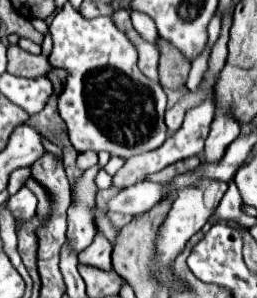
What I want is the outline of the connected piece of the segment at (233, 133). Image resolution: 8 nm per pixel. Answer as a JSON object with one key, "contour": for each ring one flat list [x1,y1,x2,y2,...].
{"contour":[[217,111,215,119,211,123,209,139,207,139,205,149,201,153,203,163,217,163,219,159,223,159,223,153,225,153,227,145,233,139,237,139,237,135,239,135,239,125,229,115,229,111]]}

